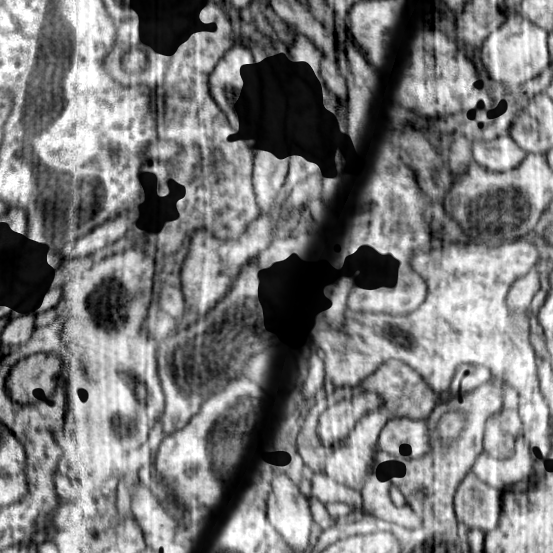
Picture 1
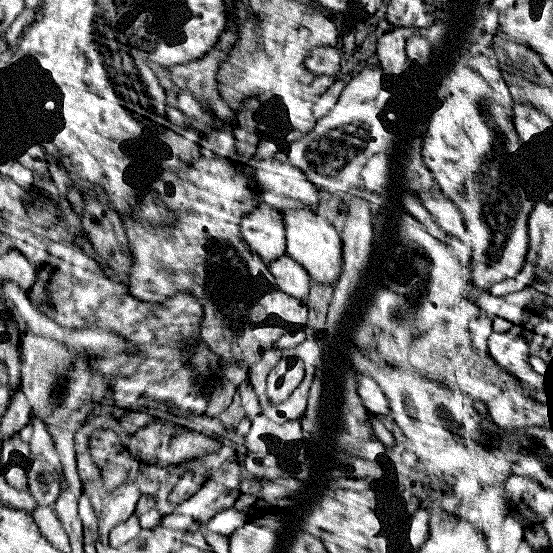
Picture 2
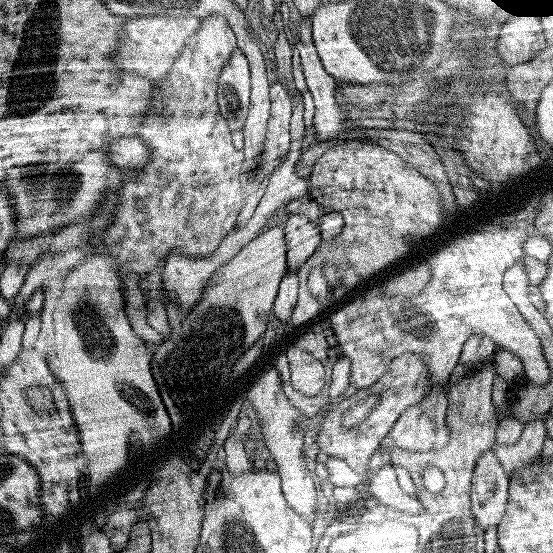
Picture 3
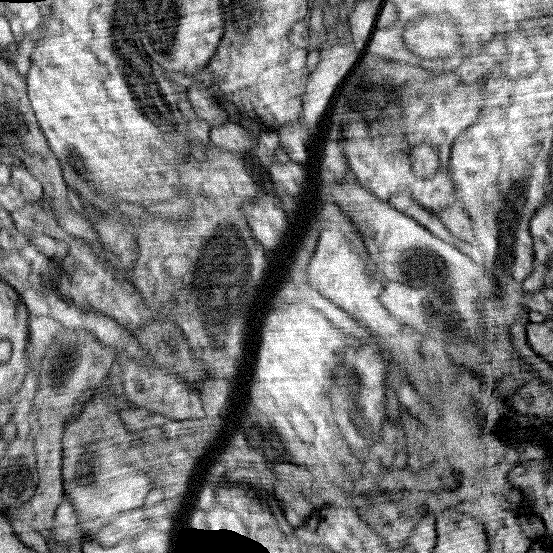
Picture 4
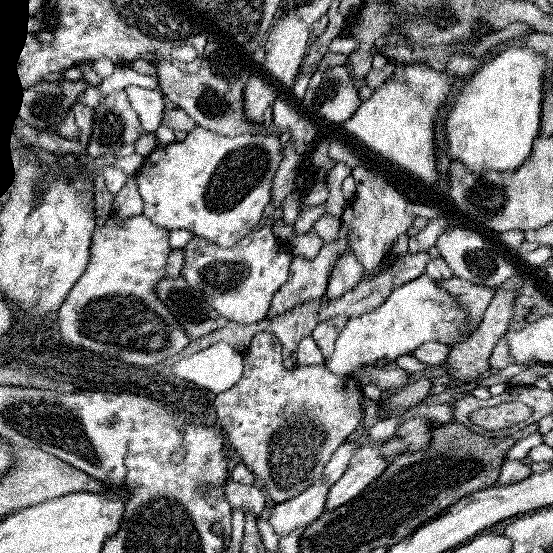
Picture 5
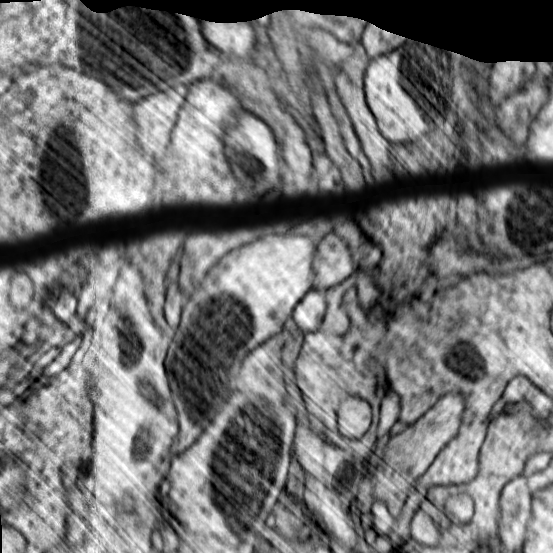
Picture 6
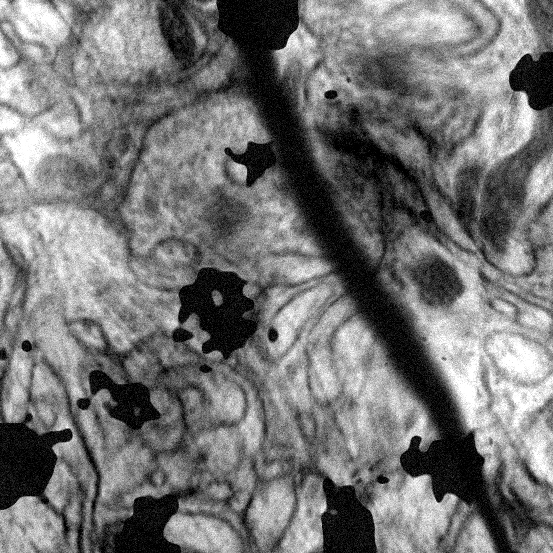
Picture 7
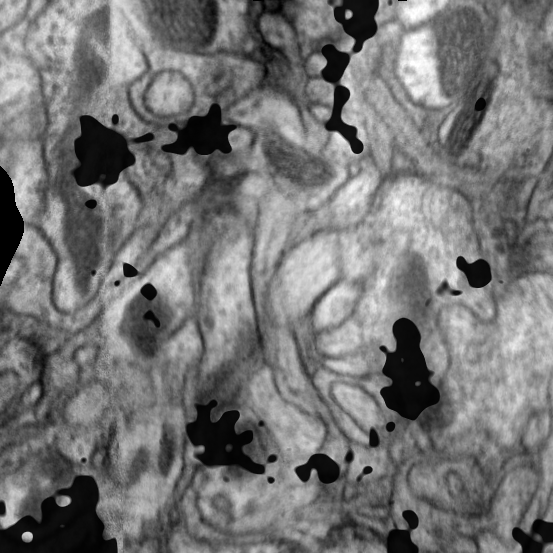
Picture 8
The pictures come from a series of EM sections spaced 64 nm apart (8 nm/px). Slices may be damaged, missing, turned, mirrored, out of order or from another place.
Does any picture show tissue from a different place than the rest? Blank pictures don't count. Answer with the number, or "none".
5

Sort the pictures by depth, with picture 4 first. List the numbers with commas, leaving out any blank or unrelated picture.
4, 2, 8, 7, 1, 3, 6

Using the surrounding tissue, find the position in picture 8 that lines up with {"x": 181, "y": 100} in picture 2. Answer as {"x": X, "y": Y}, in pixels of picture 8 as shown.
{"x": 428, "y": 135}

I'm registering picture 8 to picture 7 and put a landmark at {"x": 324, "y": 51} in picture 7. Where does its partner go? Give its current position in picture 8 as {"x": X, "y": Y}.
{"x": 230, "y": 113}

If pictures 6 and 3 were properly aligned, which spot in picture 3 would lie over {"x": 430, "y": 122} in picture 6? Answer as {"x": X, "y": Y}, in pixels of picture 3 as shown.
{"x": 385, "y": 70}

